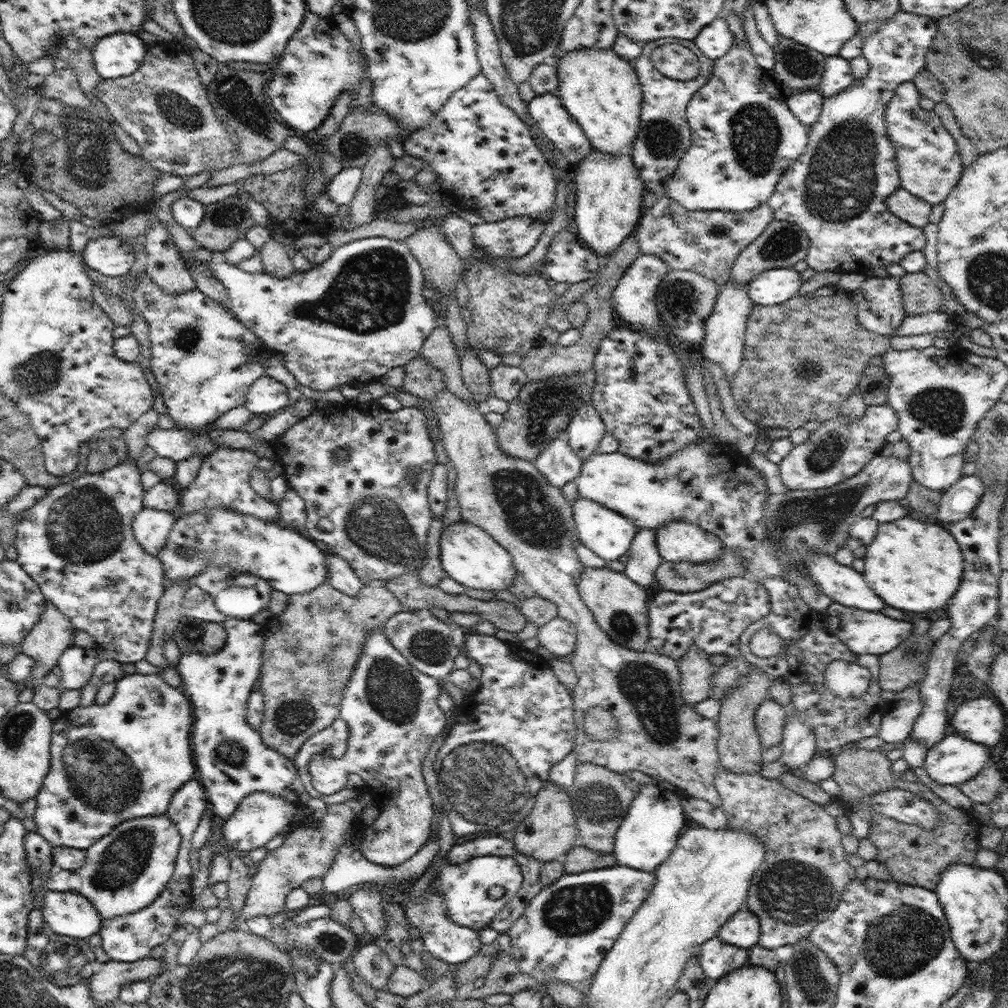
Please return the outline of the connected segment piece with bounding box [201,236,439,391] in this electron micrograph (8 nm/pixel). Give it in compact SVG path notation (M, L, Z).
M380 236L352 240L334 248L327 261L314 265L309 272L295 272L288 279L276 279L265 272L251 274L227 262L210 260L201 264L226 287L229 307L238 320L258 335L269 349L279 353L286 369L300 385L317 391L350 384L363 386L382 380L389 370L404 367L420 355L424 341L439 326L424 294L421 266L404 241Z

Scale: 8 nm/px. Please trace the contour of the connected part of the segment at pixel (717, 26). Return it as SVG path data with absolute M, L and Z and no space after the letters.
M718 17L704 26L704 29L693 42L704 56L715 61L730 51L734 39L734 34L729 30L726 21Z

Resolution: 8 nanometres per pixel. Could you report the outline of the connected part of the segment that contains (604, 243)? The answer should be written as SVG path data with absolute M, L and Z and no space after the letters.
M592 148L590 154L574 165L573 181L576 182L573 230L589 250L599 256L613 256L620 244L637 229L643 214L642 202L647 188L640 171L628 154L610 155Z

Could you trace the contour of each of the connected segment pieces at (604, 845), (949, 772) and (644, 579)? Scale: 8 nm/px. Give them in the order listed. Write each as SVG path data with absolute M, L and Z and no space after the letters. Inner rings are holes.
M578 763L573 786L568 792L579 828L579 842L595 852L613 853L619 824L625 819L632 800L640 788L640 785L624 774L611 772L593 763Z
M954 732L927 750L923 766L928 776L940 785L958 787L992 763L990 750Z
M648 527L638 528L627 555L629 557L624 574L640 586L650 585L663 561L659 555L655 530Z

